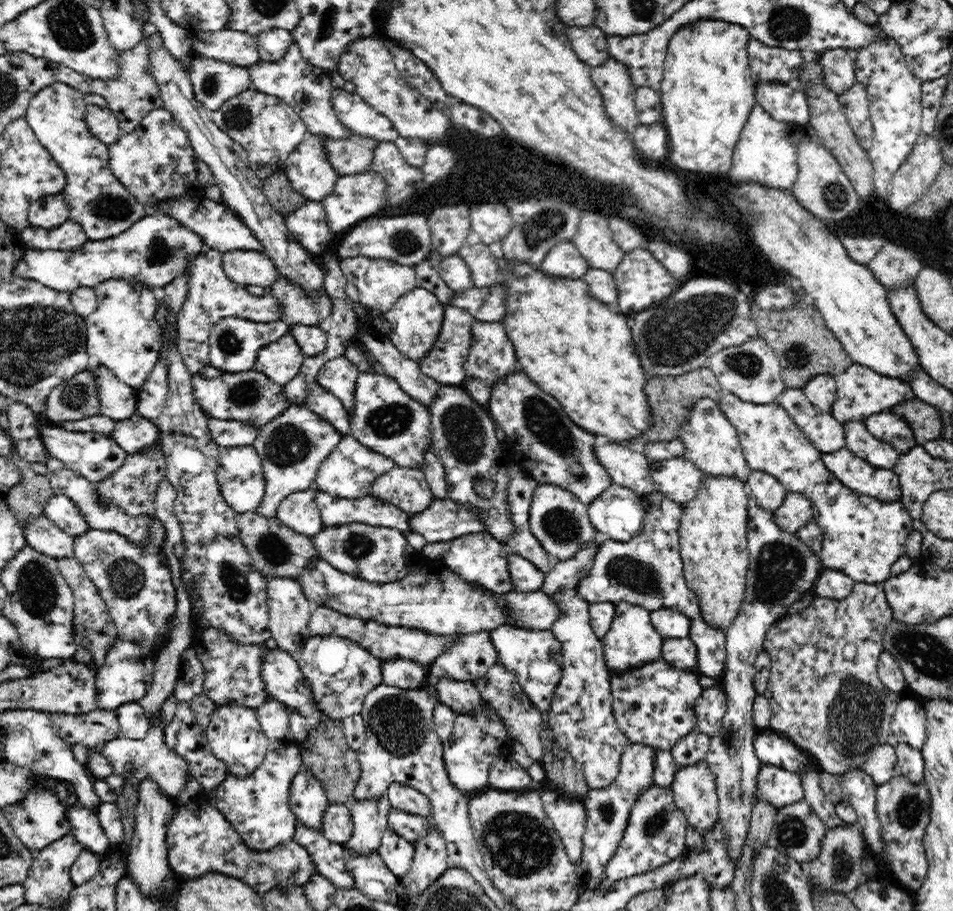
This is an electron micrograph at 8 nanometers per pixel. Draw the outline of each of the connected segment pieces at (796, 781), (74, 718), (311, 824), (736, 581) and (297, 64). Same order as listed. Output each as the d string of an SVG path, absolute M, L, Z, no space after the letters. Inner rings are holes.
M764 763L757 776L756 799L781 809L804 800L804 787L797 772Z
M94 708L88 714L53 712L50 721L62 740L70 746L85 746L89 752L100 751L105 742L119 737L120 725L115 710Z
M304 768L304 772L295 774L290 783L290 808L303 825L321 832L326 807L330 804L325 789L313 772Z
M705 476L696 492L696 498L688 500L684 505L684 511L679 526L680 557L684 571L684 579L690 590L698 595L699 609L702 618L721 630L728 630L730 624L744 602L746 593L746 578L749 567L750 554L748 551L748 503L749 493L746 482L733 476Z
M292 42L285 56L276 63L257 63L247 68L250 76L250 89L270 94L285 104L300 117L311 134L321 134L328 139L350 138L353 133L342 124L332 107L332 72L309 64L299 50L298 44Z

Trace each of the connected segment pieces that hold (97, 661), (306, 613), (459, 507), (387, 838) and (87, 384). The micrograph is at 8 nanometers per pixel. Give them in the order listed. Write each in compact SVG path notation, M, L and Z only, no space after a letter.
M75 557L58 559L59 572L74 594L75 617L73 620L74 640L77 647L88 649L92 653L89 666L100 666L106 660L106 654L113 650L118 642L117 628L108 612L104 599L90 581L85 568Z
M283 577L267 580L267 598L270 615L268 627L272 633L271 638L276 640L278 650L290 653L297 662L299 651L311 637L308 624L313 604L306 598L301 584L296 579Z
M448 498L432 499L426 510L410 515L408 527L412 533L422 534L428 543L454 541L466 534L486 532L482 516L473 506Z
M393 830L384 832L379 855L392 874L403 877L410 869L414 858L414 845Z
M90 367L50 391L44 412L49 422L59 424L98 415L98 391Z

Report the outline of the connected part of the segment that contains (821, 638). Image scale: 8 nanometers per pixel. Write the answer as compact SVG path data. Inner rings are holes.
M858 582L853 587L851 594L844 599L826 599L818 597L814 599L804 610L796 612L796 614L787 615L787 618L778 620L772 625L766 633L764 641L764 650L768 653L772 661L769 681L765 693L763 694L769 702L770 706L770 720L768 731L774 732L777 735L784 736L786 739L792 741L800 750L805 751L815 761L820 771L829 772L830 774L843 775L854 768L861 767L865 758L869 756L870 752L875 746L890 742L893 740L891 730L891 716L896 710L897 704L902 700L902 695L898 696L889 688L886 688L880 680L877 673L877 666L882 656L883 634L886 626L890 624L893 618L894 610L890 608L890 603L886 600L886 595L883 594L882 584L874 585L873 583ZM844 648L856 648L856 656L854 658L846 658L844 656Z

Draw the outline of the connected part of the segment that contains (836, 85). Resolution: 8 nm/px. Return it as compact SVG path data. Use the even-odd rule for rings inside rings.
M830 49L820 53L820 67L824 71L824 85L834 94L846 93L857 82L854 54L848 49Z

